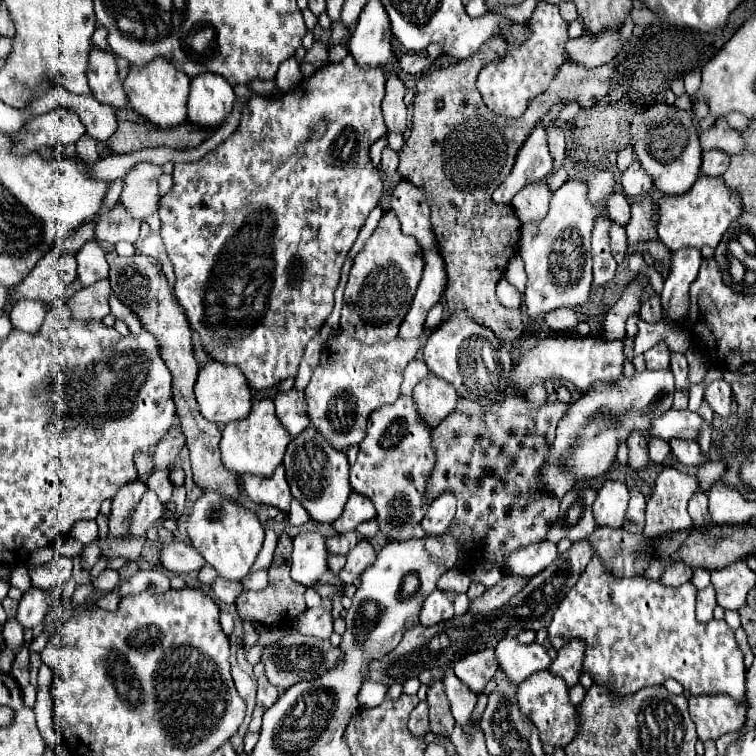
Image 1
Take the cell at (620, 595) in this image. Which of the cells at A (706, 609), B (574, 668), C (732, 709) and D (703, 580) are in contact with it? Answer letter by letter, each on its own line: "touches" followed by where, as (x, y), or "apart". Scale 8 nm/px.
A: touches (695, 611)
B: touches (583, 653)
C: touches (722, 694)
D: touches (694, 585)

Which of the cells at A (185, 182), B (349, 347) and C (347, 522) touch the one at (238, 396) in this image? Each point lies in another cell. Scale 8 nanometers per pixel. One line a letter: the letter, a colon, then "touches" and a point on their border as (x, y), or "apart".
A: touches (239, 368)
B: apart
C: apart

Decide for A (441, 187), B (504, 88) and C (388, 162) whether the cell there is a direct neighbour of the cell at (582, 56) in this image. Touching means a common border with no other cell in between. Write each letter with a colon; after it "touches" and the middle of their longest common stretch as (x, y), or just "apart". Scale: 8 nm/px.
A: touches (589, 67)
B: touches (564, 49)
C: apart

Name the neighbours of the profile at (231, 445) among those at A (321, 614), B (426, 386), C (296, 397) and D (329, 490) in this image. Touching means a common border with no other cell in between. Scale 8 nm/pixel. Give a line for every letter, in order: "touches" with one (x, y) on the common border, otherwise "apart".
A: apart
B: apart
C: touches (278, 419)
D: touches (285, 450)

